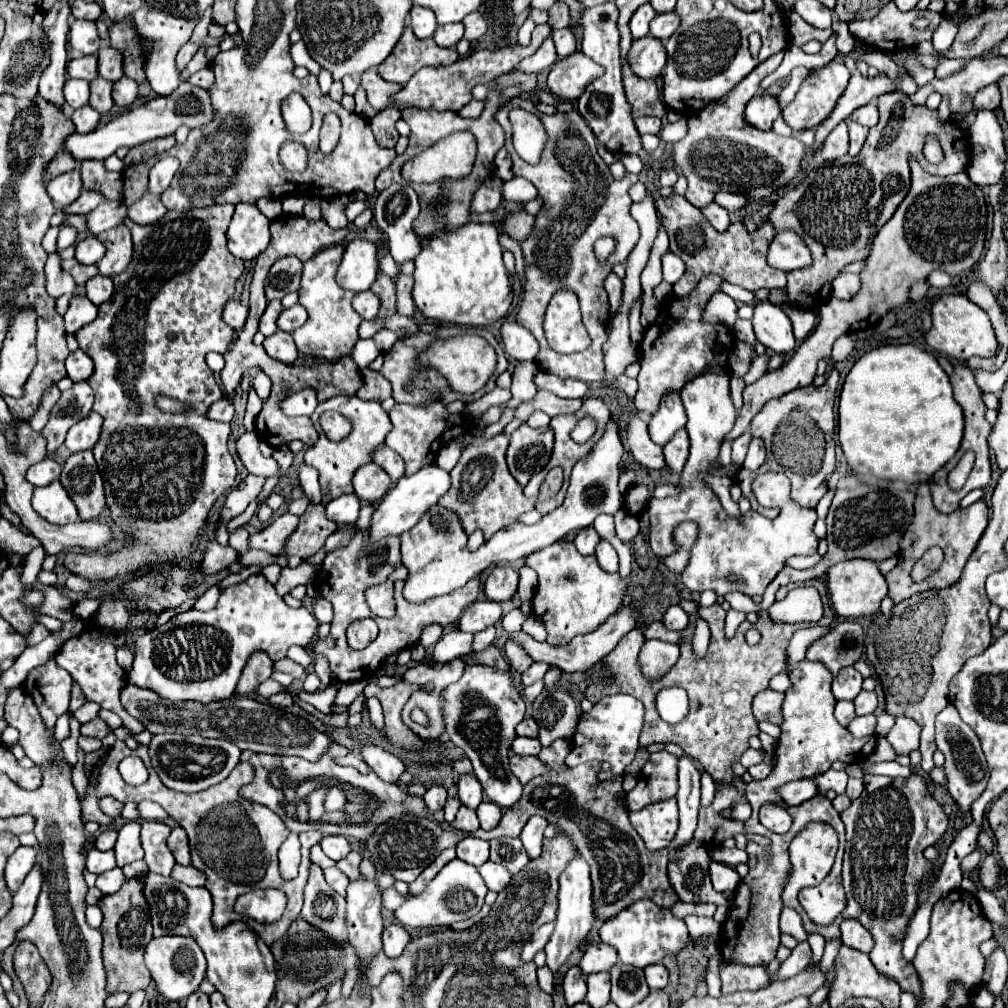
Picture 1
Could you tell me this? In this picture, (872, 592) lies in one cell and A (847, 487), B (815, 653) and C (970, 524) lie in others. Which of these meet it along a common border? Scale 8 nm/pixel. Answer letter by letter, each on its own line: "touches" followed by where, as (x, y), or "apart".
A: touches (850, 559)
B: touches (849, 619)
C: touches (887, 584)

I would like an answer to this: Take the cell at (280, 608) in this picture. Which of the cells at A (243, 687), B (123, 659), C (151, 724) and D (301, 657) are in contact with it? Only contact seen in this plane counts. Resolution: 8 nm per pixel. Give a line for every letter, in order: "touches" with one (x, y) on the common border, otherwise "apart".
A: touches (246, 665)
B: touches (132, 662)
C: touches (178, 701)
D: touches (297, 645)

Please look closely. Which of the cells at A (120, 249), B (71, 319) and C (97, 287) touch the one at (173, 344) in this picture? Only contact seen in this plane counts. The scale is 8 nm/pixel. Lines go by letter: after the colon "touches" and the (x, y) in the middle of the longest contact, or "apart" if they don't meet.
A: touches (132, 253)
B: touches (89, 322)
C: touches (112, 293)

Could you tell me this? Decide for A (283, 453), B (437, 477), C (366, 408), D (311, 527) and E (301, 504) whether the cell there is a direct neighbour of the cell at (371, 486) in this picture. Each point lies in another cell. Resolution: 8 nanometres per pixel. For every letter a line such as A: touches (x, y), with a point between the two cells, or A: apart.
A: apart
B: touches (385, 494)
C: touches (354, 473)
D: apart
E: apart

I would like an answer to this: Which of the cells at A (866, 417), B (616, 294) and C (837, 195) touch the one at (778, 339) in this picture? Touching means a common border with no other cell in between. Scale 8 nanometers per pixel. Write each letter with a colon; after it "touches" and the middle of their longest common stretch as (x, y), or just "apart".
A: apart
B: apart
C: touches (773, 303)

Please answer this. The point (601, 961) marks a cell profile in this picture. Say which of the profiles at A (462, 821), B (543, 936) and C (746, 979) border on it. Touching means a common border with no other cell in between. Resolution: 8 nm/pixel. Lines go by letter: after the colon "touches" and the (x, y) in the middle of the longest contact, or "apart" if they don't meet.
A: apart
B: apart
C: apart

